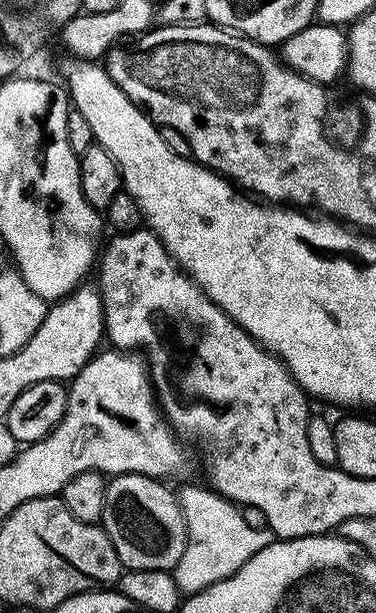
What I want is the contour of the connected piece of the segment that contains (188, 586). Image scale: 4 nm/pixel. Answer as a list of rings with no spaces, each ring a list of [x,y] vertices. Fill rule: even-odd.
[[[205,484],[202,485],[186,485],[176,493],[182,504],[182,513],[186,516],[186,550],[184,555],[180,555],[180,563],[172,570],[178,592],[182,595],[196,593],[227,577],[226,553],[222,550],[221,541],[247,541],[250,545],[255,544],[254,546],[259,544],[260,533],[244,523],[239,506],[221,497]]]

